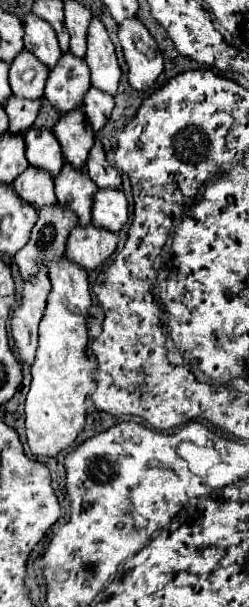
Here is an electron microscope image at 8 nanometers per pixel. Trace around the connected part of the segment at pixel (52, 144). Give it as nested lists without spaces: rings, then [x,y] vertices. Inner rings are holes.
[[[32,126],[24,134],[24,142],[26,142],[26,158],[30,166],[38,170],[46,170],[52,178],[56,178],[58,172],[62,170],[64,158],[62,158],[58,140],[54,138],[54,132]]]

